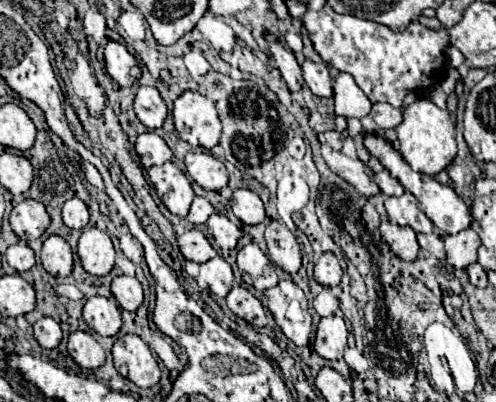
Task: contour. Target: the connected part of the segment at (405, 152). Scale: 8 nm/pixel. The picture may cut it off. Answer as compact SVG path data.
M416 99L404 109L404 119L396 127L400 153L418 173L436 175L456 157L456 127L446 109L436 107L430 99Z

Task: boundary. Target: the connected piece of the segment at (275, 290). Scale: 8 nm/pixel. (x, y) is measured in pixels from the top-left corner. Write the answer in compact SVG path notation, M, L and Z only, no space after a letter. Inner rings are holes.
M280 279L276 287L266 289L266 303L276 325L296 345L308 345L312 333L312 317L304 291L290 279Z

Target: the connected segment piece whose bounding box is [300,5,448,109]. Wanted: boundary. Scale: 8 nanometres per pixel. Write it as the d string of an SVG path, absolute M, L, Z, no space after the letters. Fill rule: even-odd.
M324 5L320 11L308 9L300 23L308 31L314 51L322 61L338 71L350 73L372 103L384 101L402 109L406 91L426 91L434 85L436 73L446 65L444 49L448 47L448 33L444 27L432 31L418 21L412 21L404 31L394 33L386 25L374 21L358 19L354 15L338 15L330 5Z

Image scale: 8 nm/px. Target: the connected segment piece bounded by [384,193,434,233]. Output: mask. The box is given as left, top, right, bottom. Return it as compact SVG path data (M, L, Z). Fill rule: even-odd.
M404 193L400 197L390 197L390 199L386 199L384 205L386 205L390 221L396 221L398 225L408 225L416 233L432 233L434 225L420 211L420 205L412 193Z

